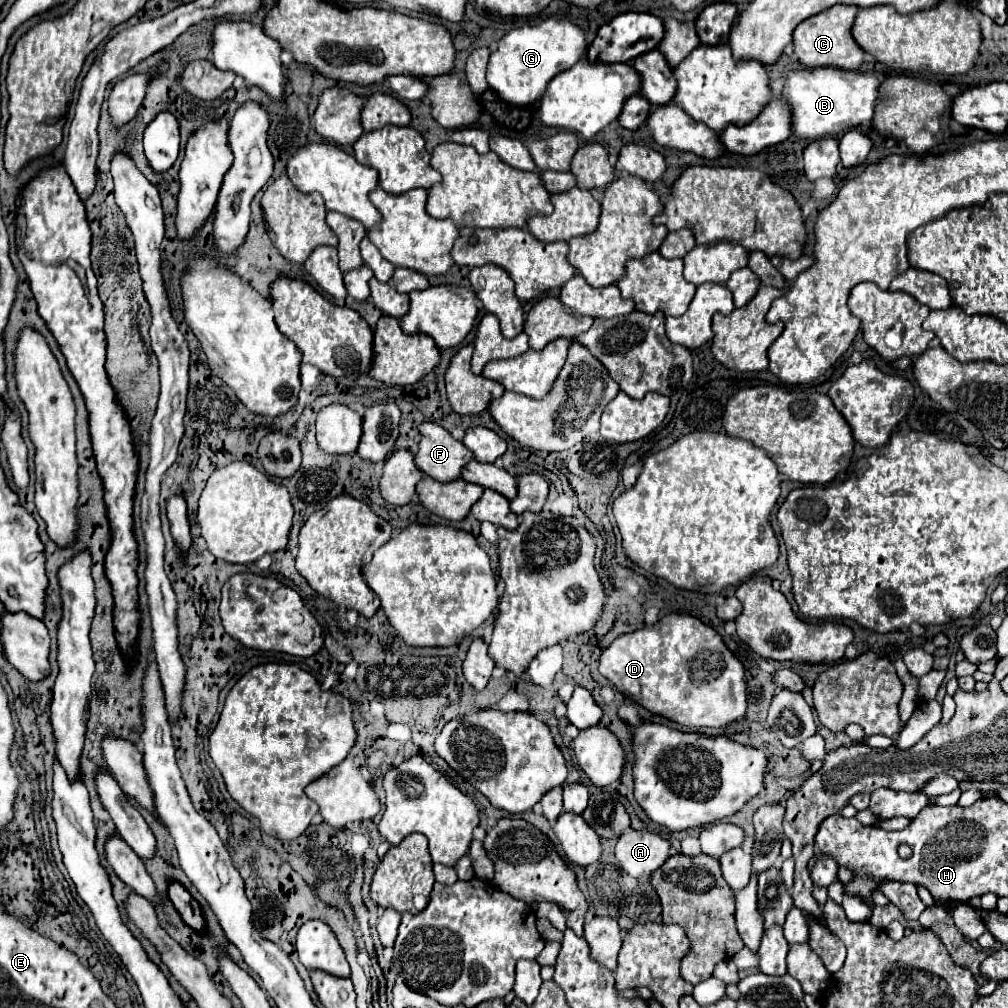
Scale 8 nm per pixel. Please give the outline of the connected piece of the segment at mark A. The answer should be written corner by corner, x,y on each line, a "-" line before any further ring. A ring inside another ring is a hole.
625,830
615,846
621,868
633,876
649,876
669,858
669,842
649,830

